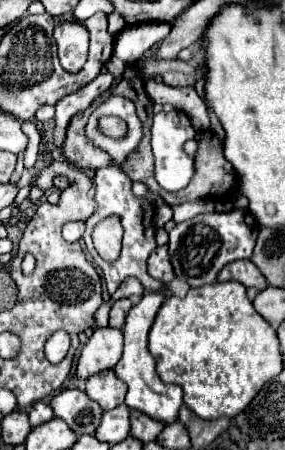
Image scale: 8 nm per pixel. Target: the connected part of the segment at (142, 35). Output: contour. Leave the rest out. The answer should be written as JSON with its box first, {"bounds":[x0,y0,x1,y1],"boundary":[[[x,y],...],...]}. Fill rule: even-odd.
{"bounds":[114,22,171,64],"boundary":[[[162,22],[128,26],[114,40],[114,56],[124,64],[134,64],[152,45],[164,39],[170,30],[171,25]]]}

